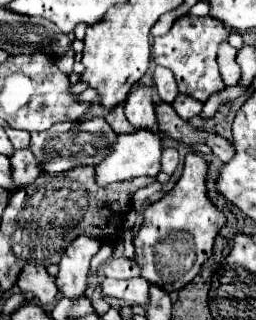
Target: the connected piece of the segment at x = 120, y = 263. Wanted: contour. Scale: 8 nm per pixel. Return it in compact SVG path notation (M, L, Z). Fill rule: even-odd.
M117 257L117 259L109 259L105 263L105 275L113 277L113 279L131 279L131 277L141 275L141 267L137 267L135 259Z

